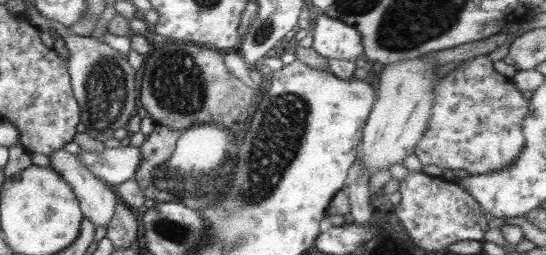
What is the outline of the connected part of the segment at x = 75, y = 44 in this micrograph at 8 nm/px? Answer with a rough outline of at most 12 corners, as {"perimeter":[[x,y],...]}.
{"perimeter":[[51,20],[85,132],[104,143],[138,106],[139,76],[102,39]]}

